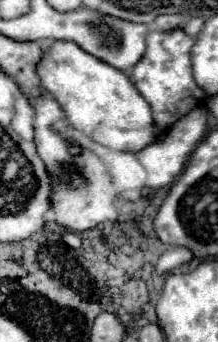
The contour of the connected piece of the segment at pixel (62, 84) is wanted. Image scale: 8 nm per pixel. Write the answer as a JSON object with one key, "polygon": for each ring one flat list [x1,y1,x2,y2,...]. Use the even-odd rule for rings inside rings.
{"polygon":[[61,40,49,46,49,56,45,56,45,64,41,64,41,84,45,84,45,92,65,108,69,124,105,148,141,152,161,138,161,132,153,124,151,106,131,84,129,76,89,56,73,42]]}

